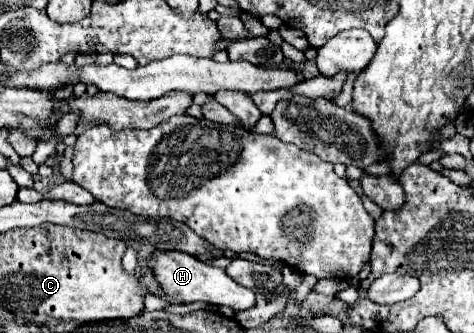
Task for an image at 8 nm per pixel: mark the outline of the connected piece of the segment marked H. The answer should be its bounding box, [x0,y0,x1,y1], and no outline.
[148,252,256,310]

